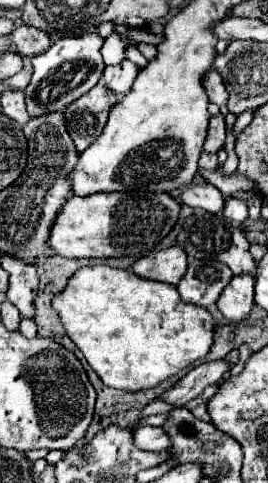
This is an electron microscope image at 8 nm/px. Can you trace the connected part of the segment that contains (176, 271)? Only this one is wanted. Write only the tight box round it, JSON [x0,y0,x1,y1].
[131,247,187,285]

